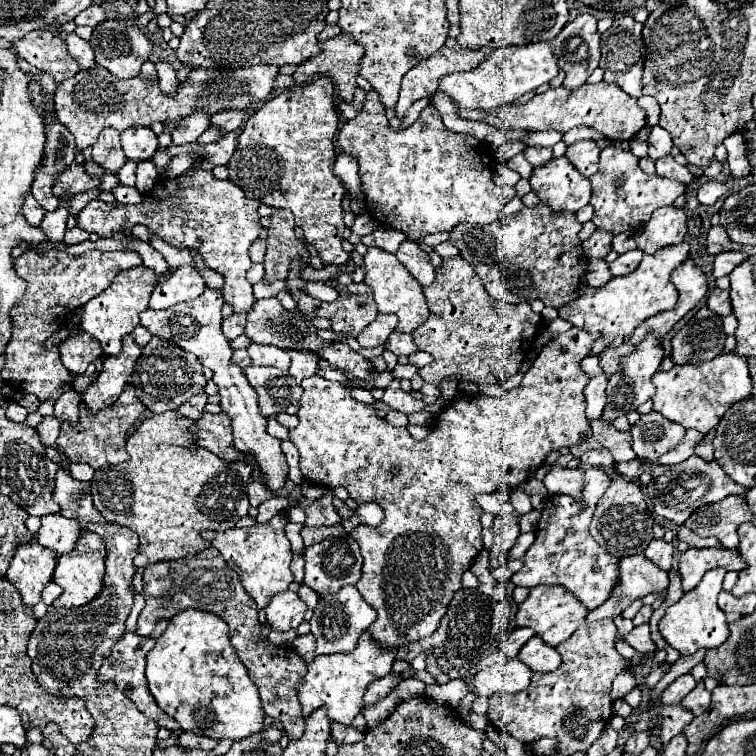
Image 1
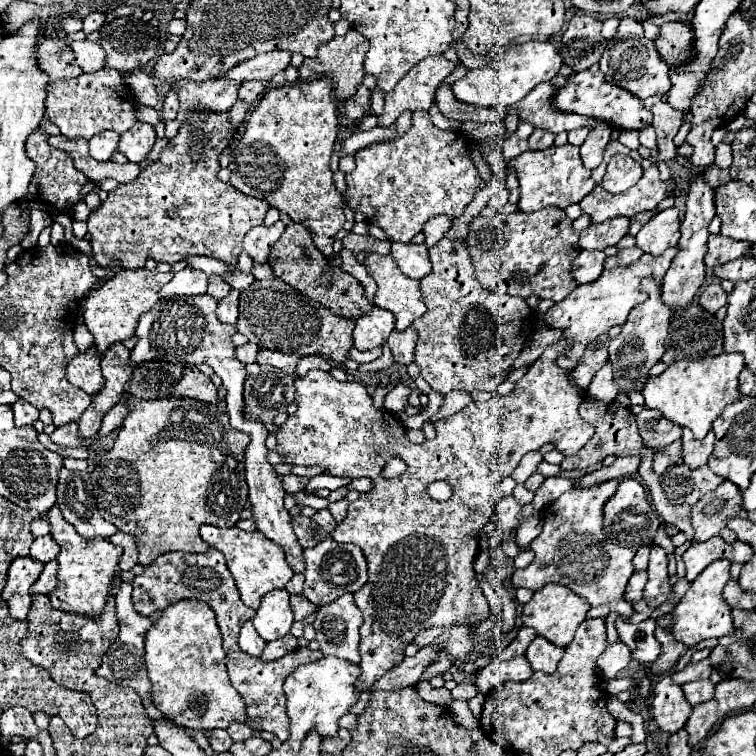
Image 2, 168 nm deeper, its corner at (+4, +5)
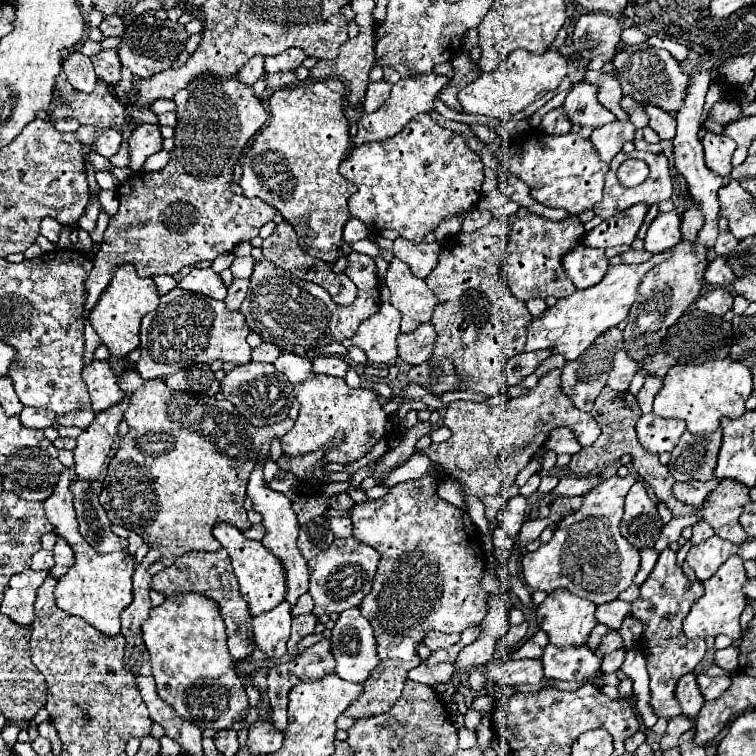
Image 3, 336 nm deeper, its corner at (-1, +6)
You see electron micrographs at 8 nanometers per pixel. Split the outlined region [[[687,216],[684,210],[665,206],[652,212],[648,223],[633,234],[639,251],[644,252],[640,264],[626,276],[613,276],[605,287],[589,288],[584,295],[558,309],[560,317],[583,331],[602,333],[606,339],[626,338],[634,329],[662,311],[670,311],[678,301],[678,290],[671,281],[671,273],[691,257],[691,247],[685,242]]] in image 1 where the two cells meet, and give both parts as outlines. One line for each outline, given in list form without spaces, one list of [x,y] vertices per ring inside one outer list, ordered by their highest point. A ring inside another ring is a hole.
[[[665,206],[652,212],[648,223],[633,234],[636,246],[644,254],[655,253],[667,245],[685,242],[687,235],[687,216],[684,210]]]
[[[688,242],[667,245],[655,253],[645,254],[634,272],[626,276],[613,276],[605,287],[589,288],[578,299],[560,307],[559,316],[583,331],[596,335],[602,333],[606,339],[626,338],[645,319],[659,315],[662,311],[670,311],[676,306],[679,293],[672,284],[671,273],[686,263],[691,255]]]

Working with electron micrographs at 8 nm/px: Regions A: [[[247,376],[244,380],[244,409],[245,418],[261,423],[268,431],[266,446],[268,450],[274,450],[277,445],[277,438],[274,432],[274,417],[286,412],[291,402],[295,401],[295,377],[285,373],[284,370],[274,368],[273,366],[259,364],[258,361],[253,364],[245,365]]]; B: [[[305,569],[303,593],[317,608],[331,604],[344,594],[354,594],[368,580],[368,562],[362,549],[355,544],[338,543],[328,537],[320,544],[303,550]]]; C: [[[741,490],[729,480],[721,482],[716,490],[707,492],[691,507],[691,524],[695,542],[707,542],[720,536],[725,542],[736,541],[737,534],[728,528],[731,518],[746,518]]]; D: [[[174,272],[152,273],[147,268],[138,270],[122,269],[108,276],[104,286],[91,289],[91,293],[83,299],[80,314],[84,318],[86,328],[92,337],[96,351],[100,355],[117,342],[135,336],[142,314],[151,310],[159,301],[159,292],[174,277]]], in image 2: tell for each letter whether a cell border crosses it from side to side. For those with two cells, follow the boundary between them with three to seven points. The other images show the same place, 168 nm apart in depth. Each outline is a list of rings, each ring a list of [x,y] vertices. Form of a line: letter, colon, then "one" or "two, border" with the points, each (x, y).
A: one
B: one
C: one
D: one

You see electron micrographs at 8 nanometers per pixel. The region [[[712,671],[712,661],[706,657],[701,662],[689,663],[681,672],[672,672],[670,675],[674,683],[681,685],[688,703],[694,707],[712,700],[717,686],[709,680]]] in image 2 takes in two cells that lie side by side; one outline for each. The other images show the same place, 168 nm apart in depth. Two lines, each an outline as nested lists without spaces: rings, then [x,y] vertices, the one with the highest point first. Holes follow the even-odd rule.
[[[706,657],[701,662],[689,663],[681,672],[672,672],[670,675],[674,683],[683,685],[695,680],[709,679],[712,671],[712,661]]]
[[[709,679],[695,680],[681,685],[688,703],[693,707],[696,704],[712,700],[717,684]]]

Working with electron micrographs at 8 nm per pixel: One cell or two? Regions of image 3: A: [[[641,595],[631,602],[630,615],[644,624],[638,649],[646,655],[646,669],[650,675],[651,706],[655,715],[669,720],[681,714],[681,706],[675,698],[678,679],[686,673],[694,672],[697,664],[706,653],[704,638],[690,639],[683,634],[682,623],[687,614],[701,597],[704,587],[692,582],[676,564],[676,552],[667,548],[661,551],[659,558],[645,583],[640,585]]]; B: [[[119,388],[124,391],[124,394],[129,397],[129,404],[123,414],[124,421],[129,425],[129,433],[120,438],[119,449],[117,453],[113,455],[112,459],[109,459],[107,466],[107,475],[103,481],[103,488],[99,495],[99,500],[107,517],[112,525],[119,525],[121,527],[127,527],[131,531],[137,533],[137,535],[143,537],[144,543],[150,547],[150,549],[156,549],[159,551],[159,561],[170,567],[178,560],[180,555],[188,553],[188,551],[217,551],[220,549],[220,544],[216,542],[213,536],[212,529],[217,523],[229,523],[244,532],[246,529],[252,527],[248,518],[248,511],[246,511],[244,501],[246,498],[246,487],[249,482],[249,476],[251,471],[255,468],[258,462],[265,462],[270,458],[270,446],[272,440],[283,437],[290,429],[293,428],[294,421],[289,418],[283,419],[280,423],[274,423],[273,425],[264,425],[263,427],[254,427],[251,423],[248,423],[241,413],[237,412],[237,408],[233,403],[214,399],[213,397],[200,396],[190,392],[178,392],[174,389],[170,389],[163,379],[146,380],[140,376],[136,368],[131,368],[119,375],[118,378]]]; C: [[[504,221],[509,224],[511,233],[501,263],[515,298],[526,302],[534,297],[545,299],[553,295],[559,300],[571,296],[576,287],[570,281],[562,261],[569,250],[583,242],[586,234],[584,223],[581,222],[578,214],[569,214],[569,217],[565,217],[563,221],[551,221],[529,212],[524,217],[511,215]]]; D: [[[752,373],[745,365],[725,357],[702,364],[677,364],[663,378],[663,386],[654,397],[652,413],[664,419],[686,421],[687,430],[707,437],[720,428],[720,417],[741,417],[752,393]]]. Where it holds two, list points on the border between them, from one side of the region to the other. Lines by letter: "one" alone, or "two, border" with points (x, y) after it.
A: one
B: one
C: one
D: one

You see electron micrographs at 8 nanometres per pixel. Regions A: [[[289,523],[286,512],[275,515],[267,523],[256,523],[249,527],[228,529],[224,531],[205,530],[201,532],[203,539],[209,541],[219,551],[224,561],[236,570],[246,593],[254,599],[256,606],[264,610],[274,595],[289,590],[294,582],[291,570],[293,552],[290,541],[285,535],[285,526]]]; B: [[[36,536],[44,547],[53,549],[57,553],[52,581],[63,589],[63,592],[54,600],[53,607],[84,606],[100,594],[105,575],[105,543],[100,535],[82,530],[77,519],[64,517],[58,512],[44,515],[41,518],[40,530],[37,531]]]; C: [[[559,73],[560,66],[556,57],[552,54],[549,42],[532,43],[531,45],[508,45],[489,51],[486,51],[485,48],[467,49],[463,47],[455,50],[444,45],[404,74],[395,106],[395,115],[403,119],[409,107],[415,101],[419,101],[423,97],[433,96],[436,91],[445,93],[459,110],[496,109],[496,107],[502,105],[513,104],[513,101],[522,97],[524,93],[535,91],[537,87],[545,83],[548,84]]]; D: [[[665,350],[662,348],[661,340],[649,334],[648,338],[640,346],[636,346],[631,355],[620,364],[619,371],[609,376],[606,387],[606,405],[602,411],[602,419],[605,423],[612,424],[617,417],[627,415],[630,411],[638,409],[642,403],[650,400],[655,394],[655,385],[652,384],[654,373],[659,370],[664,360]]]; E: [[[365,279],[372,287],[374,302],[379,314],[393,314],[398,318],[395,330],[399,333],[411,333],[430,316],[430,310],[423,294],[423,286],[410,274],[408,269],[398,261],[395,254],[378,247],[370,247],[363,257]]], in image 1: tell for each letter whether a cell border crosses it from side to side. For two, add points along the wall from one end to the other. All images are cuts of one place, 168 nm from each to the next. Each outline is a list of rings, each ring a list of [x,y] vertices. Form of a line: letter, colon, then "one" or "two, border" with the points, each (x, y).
A: one
B: two, border (83, 530), (71, 549), (57, 558)
C: two, border (488, 51), (486, 56), (474, 68), (449, 72), (442, 76), (438, 80), (437, 90)
D: one
E: one

